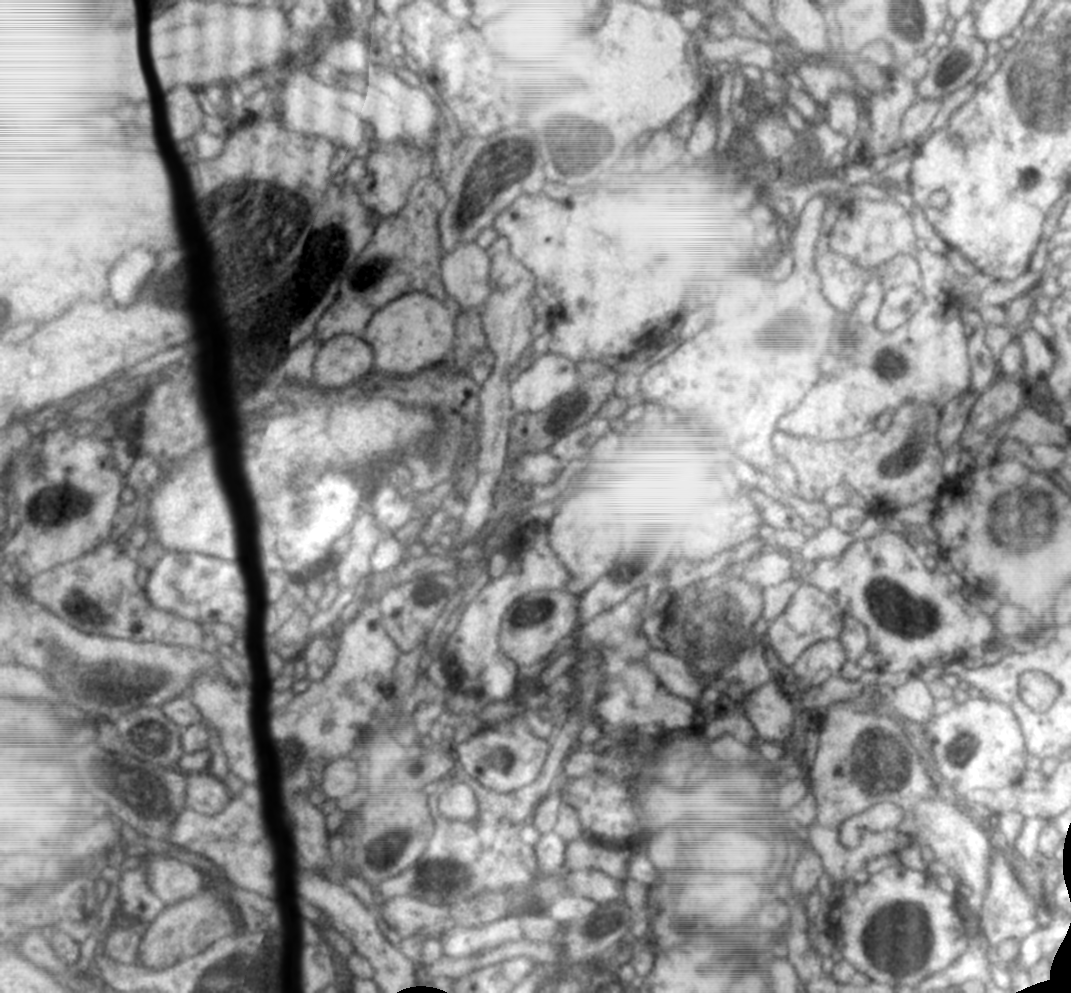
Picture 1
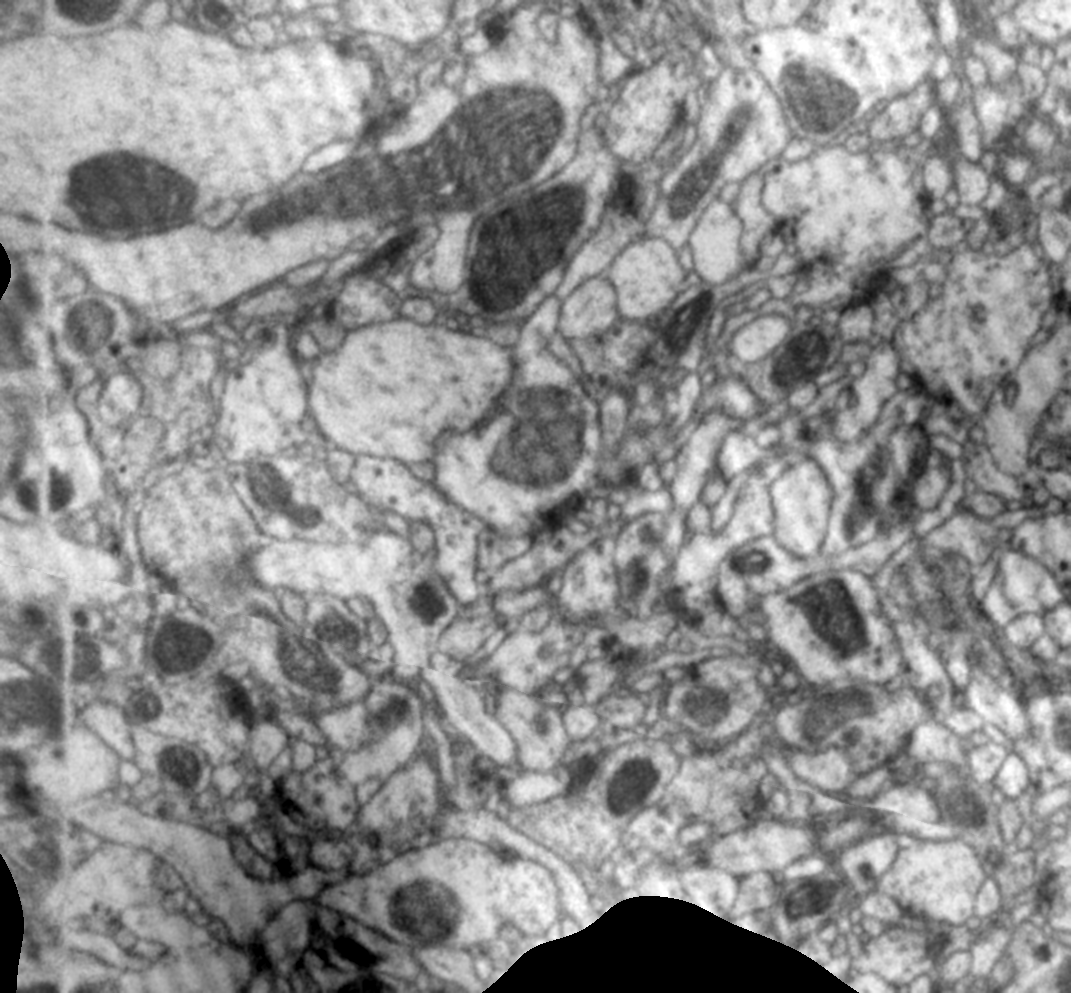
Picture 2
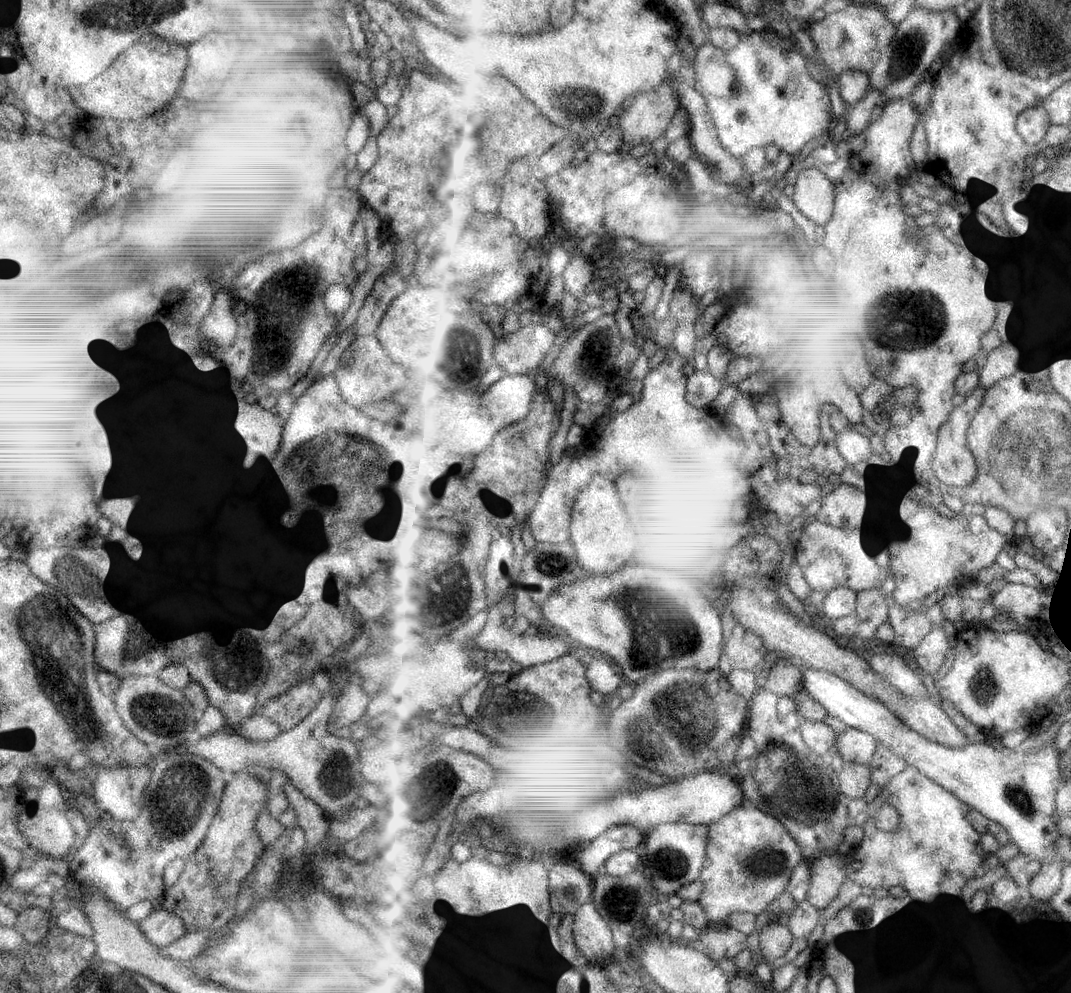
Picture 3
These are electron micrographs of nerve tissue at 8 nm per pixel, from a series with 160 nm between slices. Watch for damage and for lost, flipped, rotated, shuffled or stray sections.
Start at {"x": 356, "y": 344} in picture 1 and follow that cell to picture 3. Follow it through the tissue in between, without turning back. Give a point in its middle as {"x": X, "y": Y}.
{"x": 366, "y": 374}

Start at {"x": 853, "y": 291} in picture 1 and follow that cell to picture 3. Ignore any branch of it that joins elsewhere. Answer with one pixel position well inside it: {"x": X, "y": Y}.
{"x": 813, "y": 193}

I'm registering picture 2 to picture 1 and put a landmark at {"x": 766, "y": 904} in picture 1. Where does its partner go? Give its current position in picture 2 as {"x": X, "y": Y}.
{"x": 990, "y": 877}

